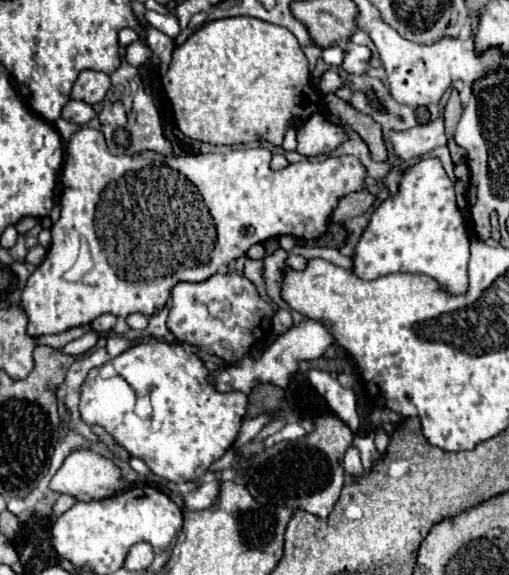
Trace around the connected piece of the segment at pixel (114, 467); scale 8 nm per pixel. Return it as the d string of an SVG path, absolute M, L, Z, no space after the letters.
M76 448L72 450L64 464L60 466L60 470L54 474L54 478L50 480L50 490L58 492L58 494L70 494L76 498L76 502L92 502L92 500L102 500L102 498L110 498L120 490L126 490L128 482L122 476L122 470L118 468L118 464L112 458L106 458L94 450L88 448Z

